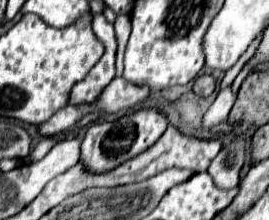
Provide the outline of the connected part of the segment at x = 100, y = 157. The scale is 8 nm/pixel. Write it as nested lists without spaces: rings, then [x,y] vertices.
[[[141,108],[135,110],[133,114],[127,114],[115,122],[95,122],[93,126],[87,128],[87,134],[81,144],[81,162],[93,170],[93,172],[105,172],[111,170],[133,156],[145,152],[151,144],[155,144],[161,134],[165,132],[169,120],[167,114],[157,110],[157,108]]]

